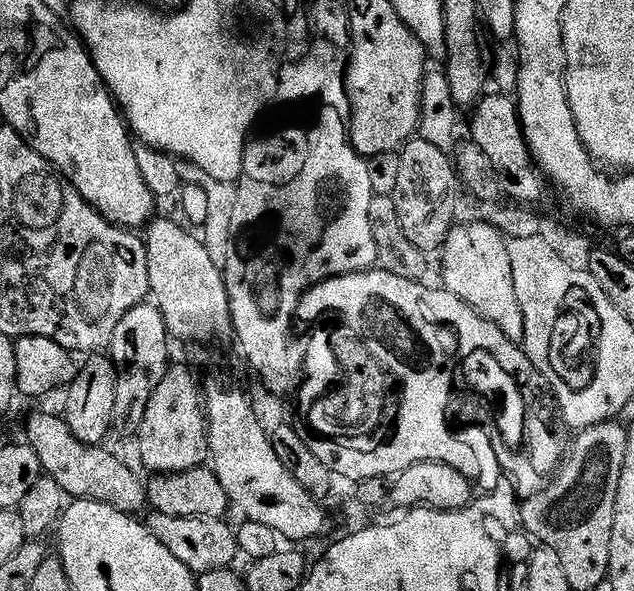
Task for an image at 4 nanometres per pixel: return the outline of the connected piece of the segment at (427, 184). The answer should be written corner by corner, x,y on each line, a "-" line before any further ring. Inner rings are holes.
418,136
410,138
399,153
399,180
391,196
395,200
395,208
399,208
399,224
403,224
403,233
407,235
407,240
411,240
411,244
415,244
415,248
426,252
440,251
458,221
457,168
450,155

